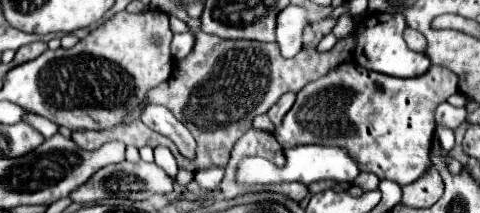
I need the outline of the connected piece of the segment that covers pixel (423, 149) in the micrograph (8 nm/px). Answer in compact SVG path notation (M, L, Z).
M354 63L338 65L326 77L320 77L318 81L308 83L298 93L296 103L286 113L282 125L274 129L274 137L276 141L280 141L284 149L306 145L306 143L346 147L350 155L358 161L358 167L362 171L374 173L378 179L390 179L398 185L410 185L416 179L420 179L432 165L430 149L432 149L432 139L436 131L434 109L456 91L458 91L456 73L452 73L450 69L444 69L442 65L432 65L424 75L410 77L410 79L380 75L376 71L368 71Z

